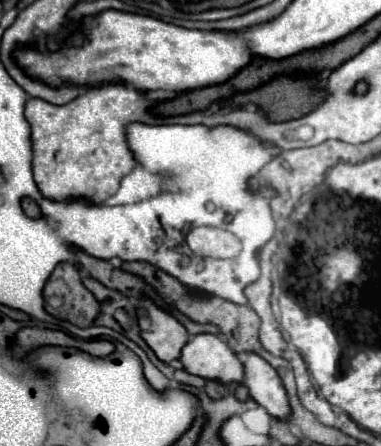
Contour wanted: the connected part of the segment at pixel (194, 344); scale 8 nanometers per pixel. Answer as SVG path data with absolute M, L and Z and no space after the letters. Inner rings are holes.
M202 333L192 337L184 345L180 361L188 373L224 385L240 385L244 379L240 359L218 335Z

